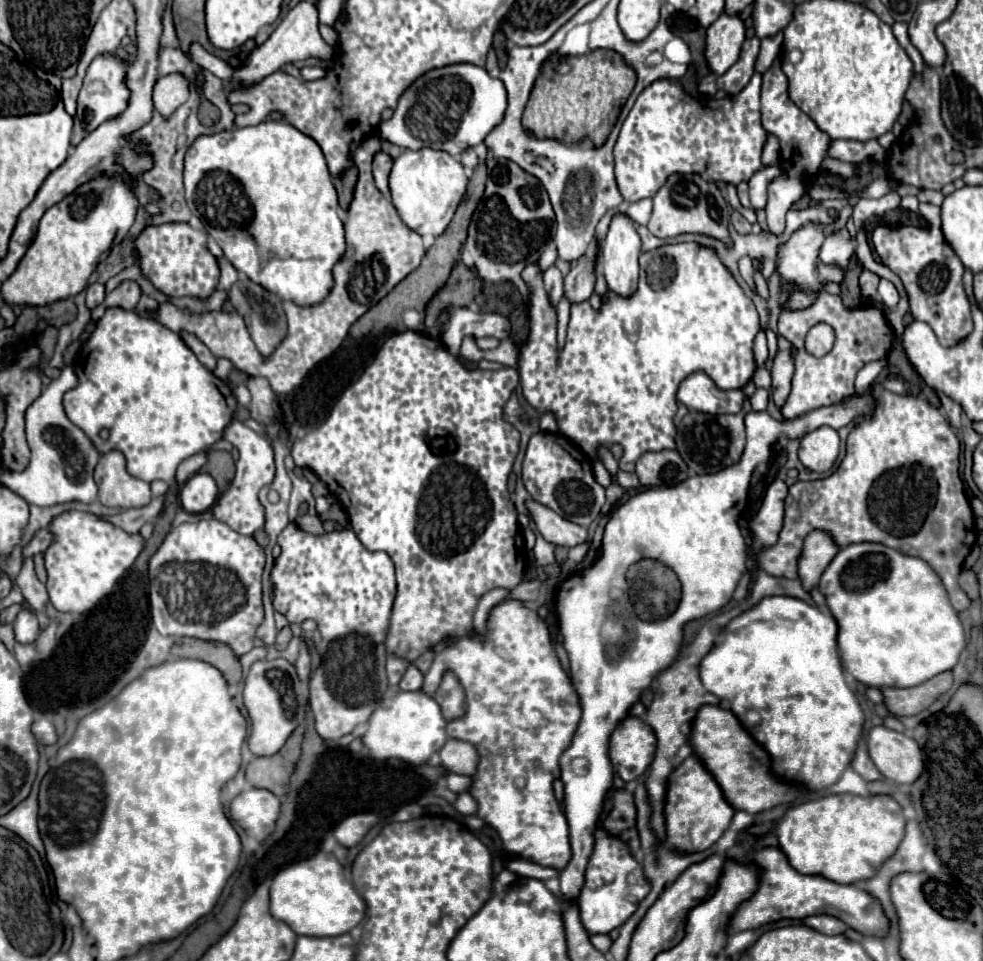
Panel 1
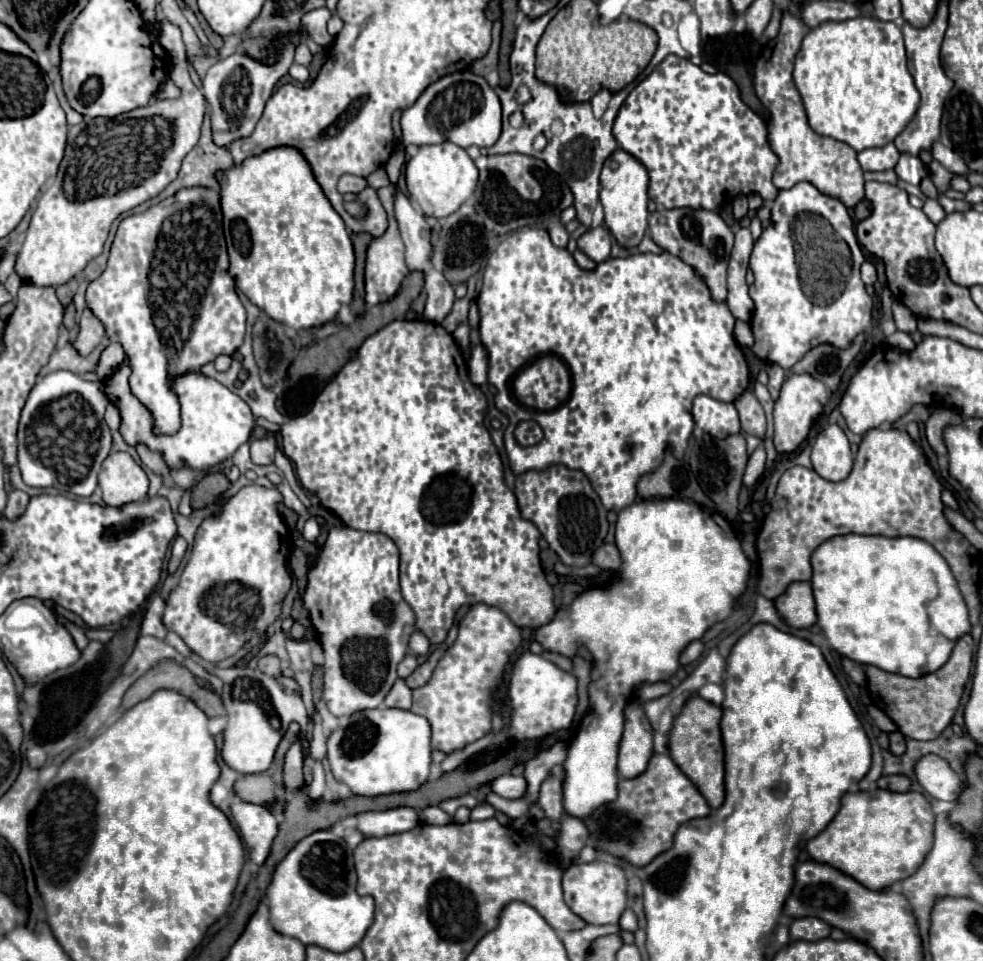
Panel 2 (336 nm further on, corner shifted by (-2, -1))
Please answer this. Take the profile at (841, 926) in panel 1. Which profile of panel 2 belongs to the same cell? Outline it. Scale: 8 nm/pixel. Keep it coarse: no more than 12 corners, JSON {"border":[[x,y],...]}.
{"border":[[806,916],[790,924],[792,940],[822,940],[830,936],[824,920]]}

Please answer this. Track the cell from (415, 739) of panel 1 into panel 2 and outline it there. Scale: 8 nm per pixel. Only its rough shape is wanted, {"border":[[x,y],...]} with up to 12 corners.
{"border":[[410,710],[356,712],[328,738],[354,794],[420,788],[430,722]]}

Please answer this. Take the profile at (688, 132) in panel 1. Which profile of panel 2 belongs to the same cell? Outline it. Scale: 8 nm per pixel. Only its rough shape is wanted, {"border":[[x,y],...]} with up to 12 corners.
{"border":[[668,56],[614,138],[658,206],[778,196],[764,120]]}

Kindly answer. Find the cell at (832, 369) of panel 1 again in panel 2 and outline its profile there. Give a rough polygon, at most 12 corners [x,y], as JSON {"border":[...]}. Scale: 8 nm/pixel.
{"border":[[790,374],[774,404],[774,446],[794,452],[828,402],[812,374]]}

